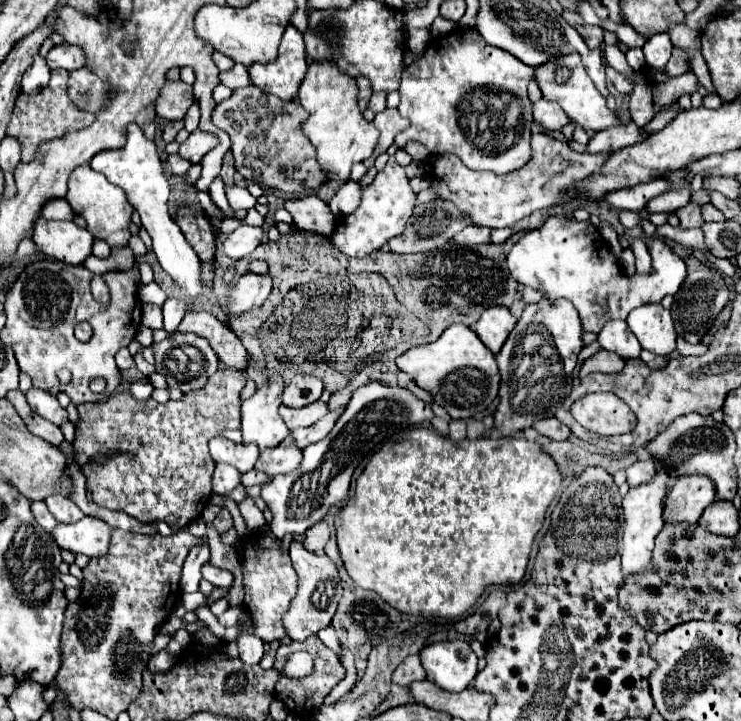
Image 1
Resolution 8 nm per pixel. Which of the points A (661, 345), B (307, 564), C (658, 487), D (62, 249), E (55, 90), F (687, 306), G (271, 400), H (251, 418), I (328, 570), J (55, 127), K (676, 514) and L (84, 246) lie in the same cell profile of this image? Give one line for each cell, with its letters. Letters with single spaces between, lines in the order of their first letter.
A
B I
C
D L
E J
F
G H
K

